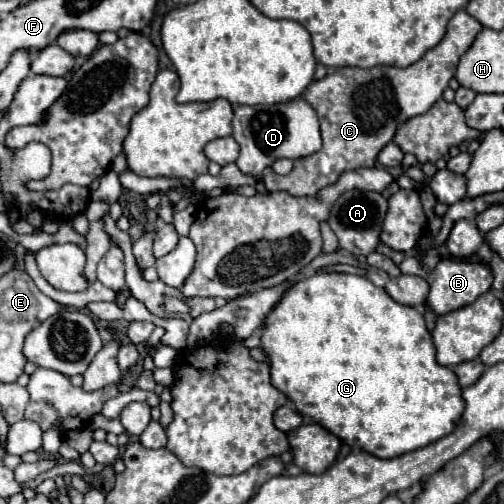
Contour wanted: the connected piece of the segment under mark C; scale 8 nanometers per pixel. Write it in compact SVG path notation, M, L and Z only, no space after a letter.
M459 10L447 24L447 34L445 38L431 48L419 62L407 66L407 68L395 68L395 66L375 66L369 70L363 68L339 68L335 74L325 76L323 80L315 80L311 82L311 86L305 90L303 98L315 108L319 122L321 122L321 138L323 138L323 148L311 156L299 158L295 160L295 168L291 174L287 176L279 176L275 174L271 168L267 168L263 172L263 182L265 188L269 192L273 190L285 190L291 196L311 196L317 194L321 188L333 184L341 172L345 170L355 170L355 168L371 168L375 164L375 158L379 154L379 150L391 142L391 138L395 136L395 130L401 122L419 116L423 112L427 112L443 94L443 90L447 88L449 80L455 76L455 68L459 58L471 48L475 36L481 32L481 22L477 22L471 14L467 14L467 10Z

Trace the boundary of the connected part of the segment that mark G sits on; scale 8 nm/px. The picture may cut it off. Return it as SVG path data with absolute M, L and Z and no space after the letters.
M325 272L325 274L313 274L311 278L305 278L297 284L293 284L285 292L281 302L267 316L267 322L265 322L265 328L263 328L263 334L261 334L261 346L263 346L263 350L265 350L265 354L269 356L269 362L271 362L271 382L273 382L273 386L277 390L281 390L295 404L299 414L313 418L313 422L327 428L331 434L341 438L351 448L365 450L365 452L369 452L377 458L395 458L395 456L401 456L403 452L423 448L423 446L435 442L437 438L443 438L443 436L451 434L455 424L461 420L461 414L463 414L463 408L465 408L463 390L459 386L459 380L457 380L455 372L447 366L437 364L435 346L433 346L431 334L425 326L423 314L413 306L397 304L383 288L375 286L365 276Z

